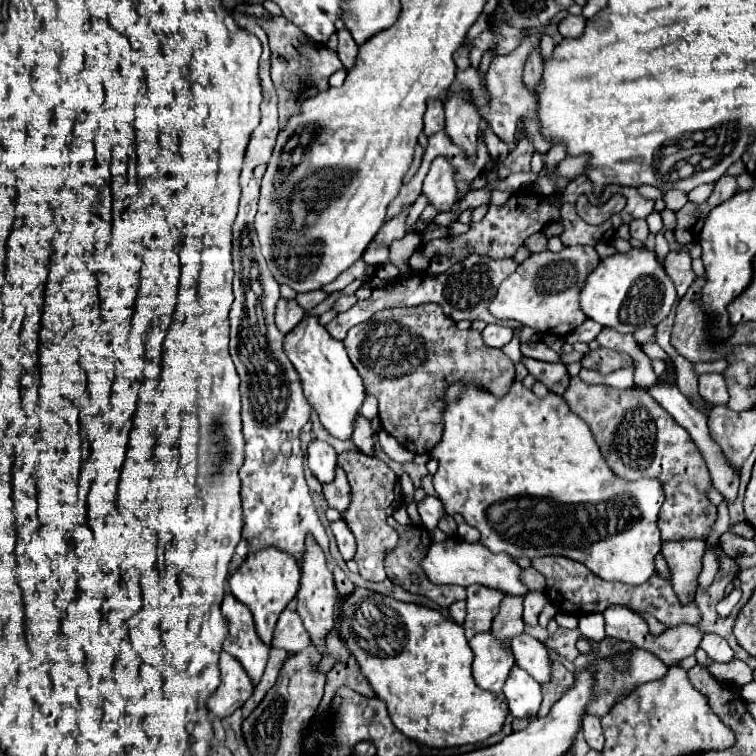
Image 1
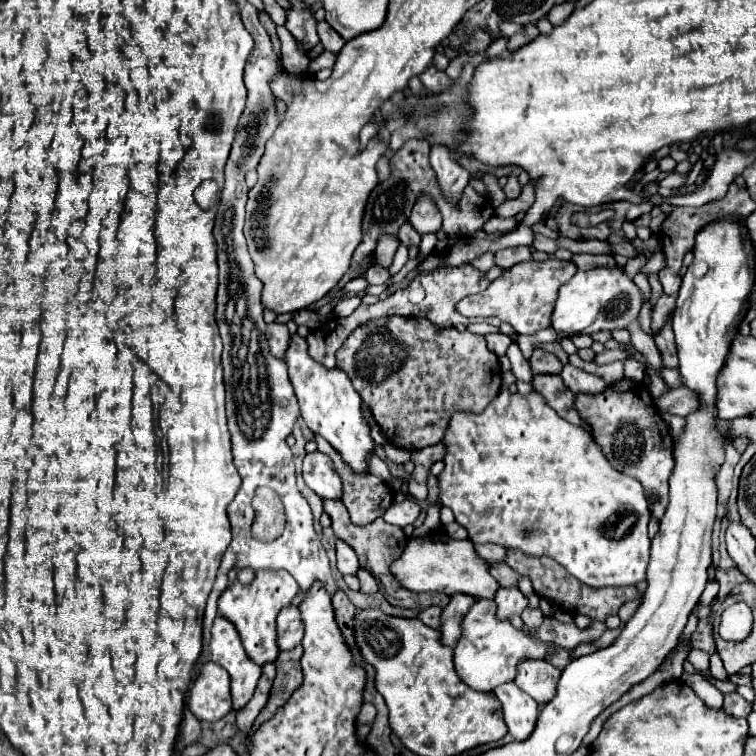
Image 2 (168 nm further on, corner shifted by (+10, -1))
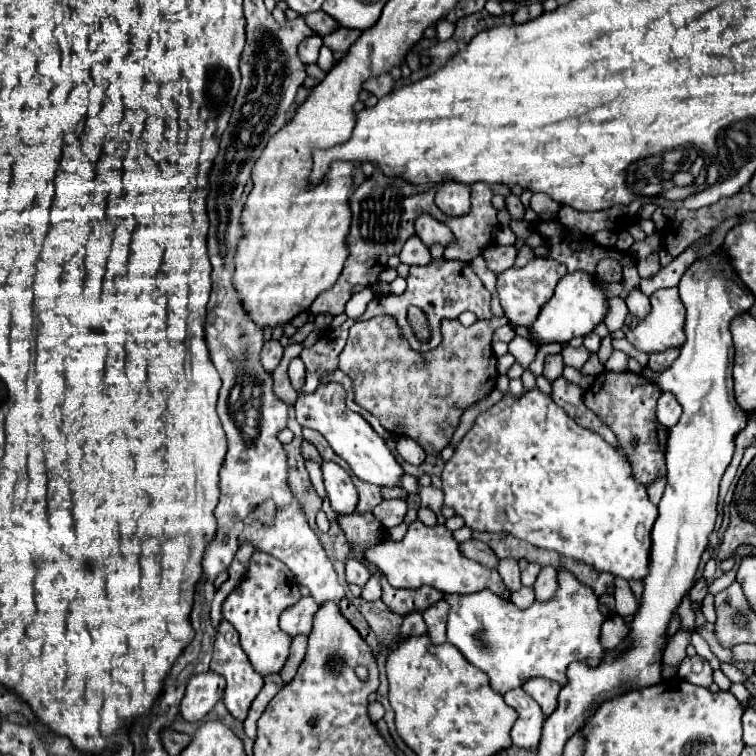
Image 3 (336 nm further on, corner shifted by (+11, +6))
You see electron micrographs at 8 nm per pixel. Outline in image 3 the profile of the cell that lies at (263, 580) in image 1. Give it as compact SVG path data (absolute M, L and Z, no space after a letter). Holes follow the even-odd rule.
M254 552L250 558L250 568L246 578L236 586L228 598L222 604L222 616L228 620L240 634L240 646L246 652L248 660L252 662L254 670L262 676L280 672L286 658L290 640L288 634L284 634L278 626L278 616L284 608L288 608L290 602L300 600L300 590L296 578L292 578L292 572L284 566L284 562L264 554Z

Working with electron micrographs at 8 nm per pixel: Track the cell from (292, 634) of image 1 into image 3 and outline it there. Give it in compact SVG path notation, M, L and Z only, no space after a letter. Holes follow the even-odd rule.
M312 596L300 598L294 606L286 608L280 614L280 628L288 636L298 636L298 634L310 634L312 630L312 616L318 610L318 604L314 602Z

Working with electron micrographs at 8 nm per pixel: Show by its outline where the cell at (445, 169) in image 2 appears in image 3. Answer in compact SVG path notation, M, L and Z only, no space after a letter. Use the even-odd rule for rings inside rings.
M444 180L436 186L436 204L444 214L460 216L470 210L470 186L456 182L456 180Z

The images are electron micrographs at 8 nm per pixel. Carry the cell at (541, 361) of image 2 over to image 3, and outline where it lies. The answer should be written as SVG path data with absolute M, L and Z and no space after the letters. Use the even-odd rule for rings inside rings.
M548 354L546 360L544 360L544 378L548 380L556 380L564 370L564 362L562 362L562 356L560 354Z

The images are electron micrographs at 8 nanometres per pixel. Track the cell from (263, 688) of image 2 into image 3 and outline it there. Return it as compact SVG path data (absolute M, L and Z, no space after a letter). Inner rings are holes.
M268 674L266 678L264 678L264 686L262 686L262 690L260 690L260 694L256 696L256 700L252 702L252 706L250 706L250 710L248 710L248 716L246 716L246 720L244 720L244 730L246 730L246 736L248 738L256 738L256 722L258 722L258 718L262 716L262 712L264 712L264 708L268 706L268 702L280 692L280 688L282 688L284 684L282 684L282 680L280 680L280 674Z

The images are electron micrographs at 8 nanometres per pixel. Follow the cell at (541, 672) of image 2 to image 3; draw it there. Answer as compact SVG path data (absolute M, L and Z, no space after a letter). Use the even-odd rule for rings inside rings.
M536 676L536 678L528 678L522 684L522 690L528 692L540 704L544 716L548 716L552 712L552 708L556 708L556 698L558 698L558 692L560 692L558 682Z

